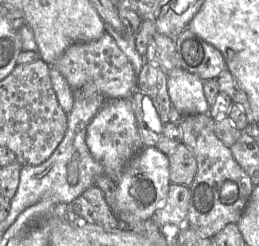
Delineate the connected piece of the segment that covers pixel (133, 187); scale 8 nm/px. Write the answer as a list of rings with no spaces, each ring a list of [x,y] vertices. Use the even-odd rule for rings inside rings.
[[[144,147],[121,171],[116,183],[117,211],[130,212],[142,220],[153,218],[166,201],[170,183],[168,156],[157,147]]]

